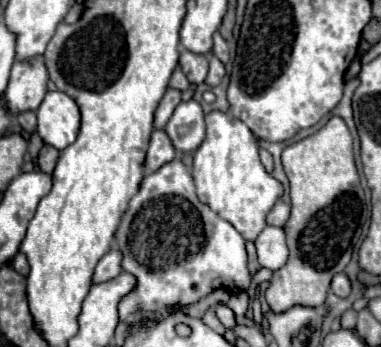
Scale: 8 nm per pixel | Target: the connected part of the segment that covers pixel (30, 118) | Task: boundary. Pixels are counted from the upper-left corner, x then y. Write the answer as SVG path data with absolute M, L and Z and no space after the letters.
M28 110L28 112L20 112L16 118L18 118L18 124L20 124L28 134L32 134L32 132L36 130L36 114L34 114L34 112L30 112L30 110Z

